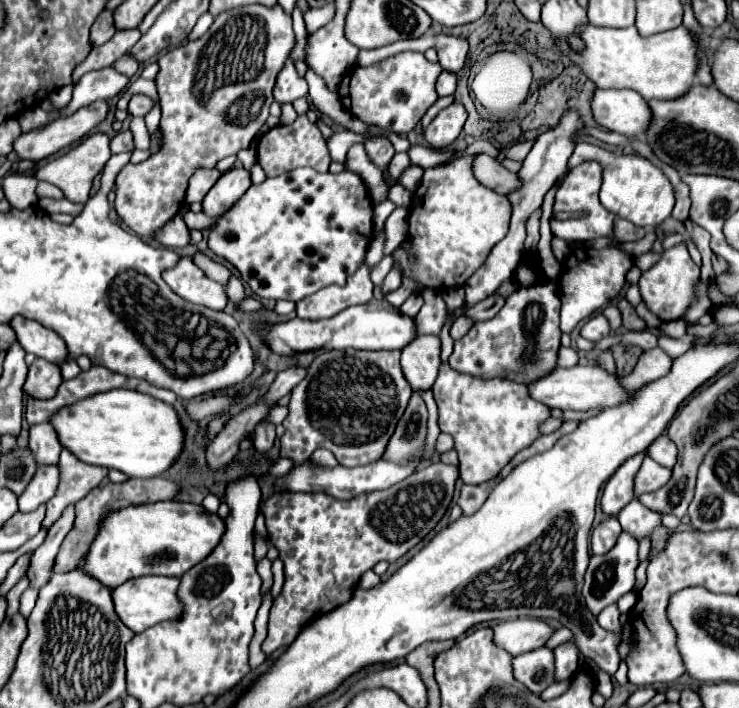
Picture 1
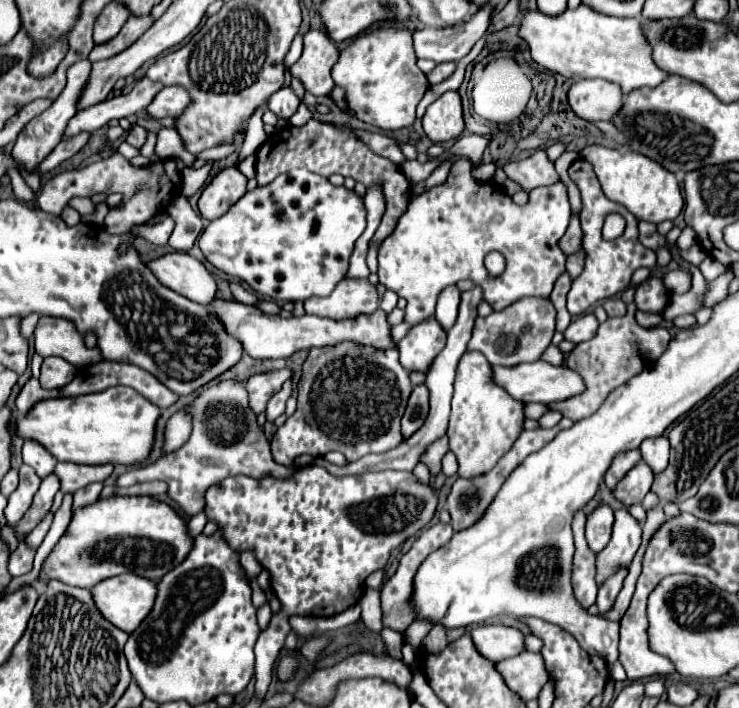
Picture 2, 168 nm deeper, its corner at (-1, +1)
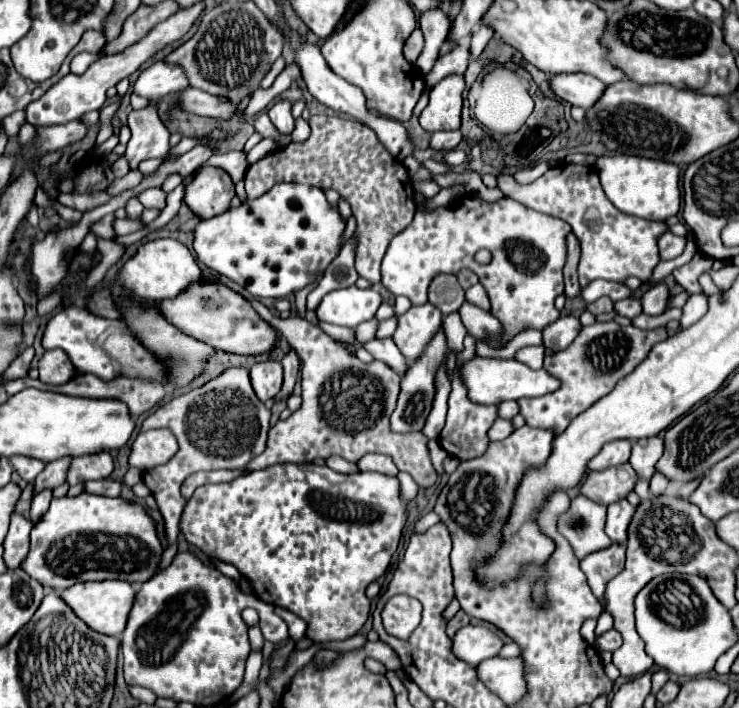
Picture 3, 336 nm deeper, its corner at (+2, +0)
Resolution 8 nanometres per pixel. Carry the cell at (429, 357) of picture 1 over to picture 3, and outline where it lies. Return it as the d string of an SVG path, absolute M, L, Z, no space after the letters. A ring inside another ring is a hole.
M432 303L410 307L404 315L398 317L398 329L392 339L408 363L414 363L422 357L432 337L440 331L442 317L444 315Z

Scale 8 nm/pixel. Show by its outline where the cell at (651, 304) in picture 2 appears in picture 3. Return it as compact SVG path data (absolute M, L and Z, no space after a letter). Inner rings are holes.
M632 295L632 297L626 297L626 299L622 299L622 301L616 301L616 303L614 303L614 309L616 309L620 315L624 315L624 317L634 319L634 317L638 317L638 315L642 313L642 301L640 301L638 295Z

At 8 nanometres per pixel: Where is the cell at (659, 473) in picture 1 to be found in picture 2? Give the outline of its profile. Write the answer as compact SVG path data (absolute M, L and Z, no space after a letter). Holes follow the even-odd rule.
M637 462L627 474L625 478L621 478L619 486L615 486L613 496L623 502L625 506L637 504L643 500L643 496L651 490L651 482L653 482L653 472L645 462Z

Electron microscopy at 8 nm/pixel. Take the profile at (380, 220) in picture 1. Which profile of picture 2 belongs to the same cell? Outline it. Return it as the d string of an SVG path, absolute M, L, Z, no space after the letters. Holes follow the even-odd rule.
M345 278L329 296L313 296L305 300L305 312L331 320L347 320L361 314L373 314L379 308L375 286L367 280Z

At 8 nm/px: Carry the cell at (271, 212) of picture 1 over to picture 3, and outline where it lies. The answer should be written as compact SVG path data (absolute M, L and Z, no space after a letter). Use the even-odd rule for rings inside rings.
M278 183L258 199L246 199L242 205L232 207L222 215L200 221L194 231L194 251L198 261L232 279L254 297L284 299L324 275L326 267L340 253L344 229L346 219L338 213L338 207L328 203L322 189L308 183Z

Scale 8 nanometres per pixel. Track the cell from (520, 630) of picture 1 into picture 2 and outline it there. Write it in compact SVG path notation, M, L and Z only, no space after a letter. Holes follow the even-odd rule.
M483 624L473 628L469 634L479 654L491 662L501 662L523 652L523 634L517 628L503 624Z

